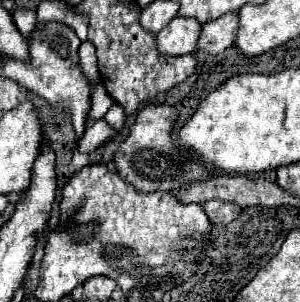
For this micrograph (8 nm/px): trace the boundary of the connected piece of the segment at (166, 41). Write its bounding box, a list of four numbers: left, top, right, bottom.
[157,17,201,55]

